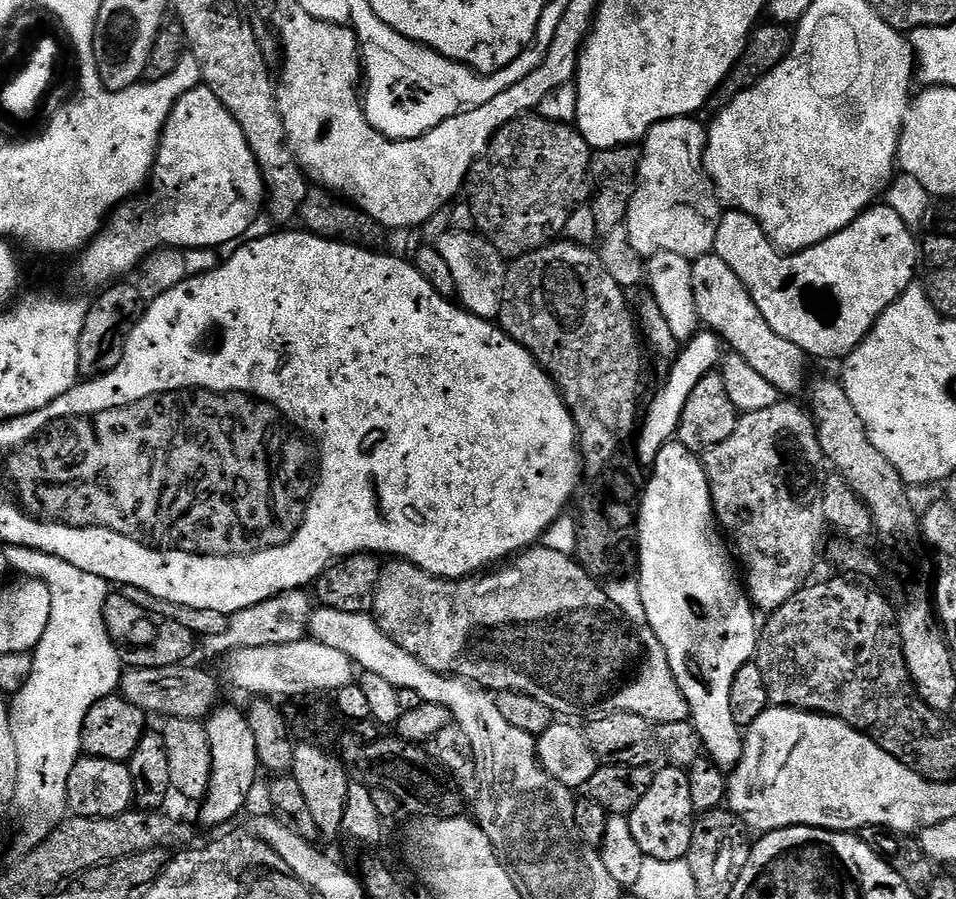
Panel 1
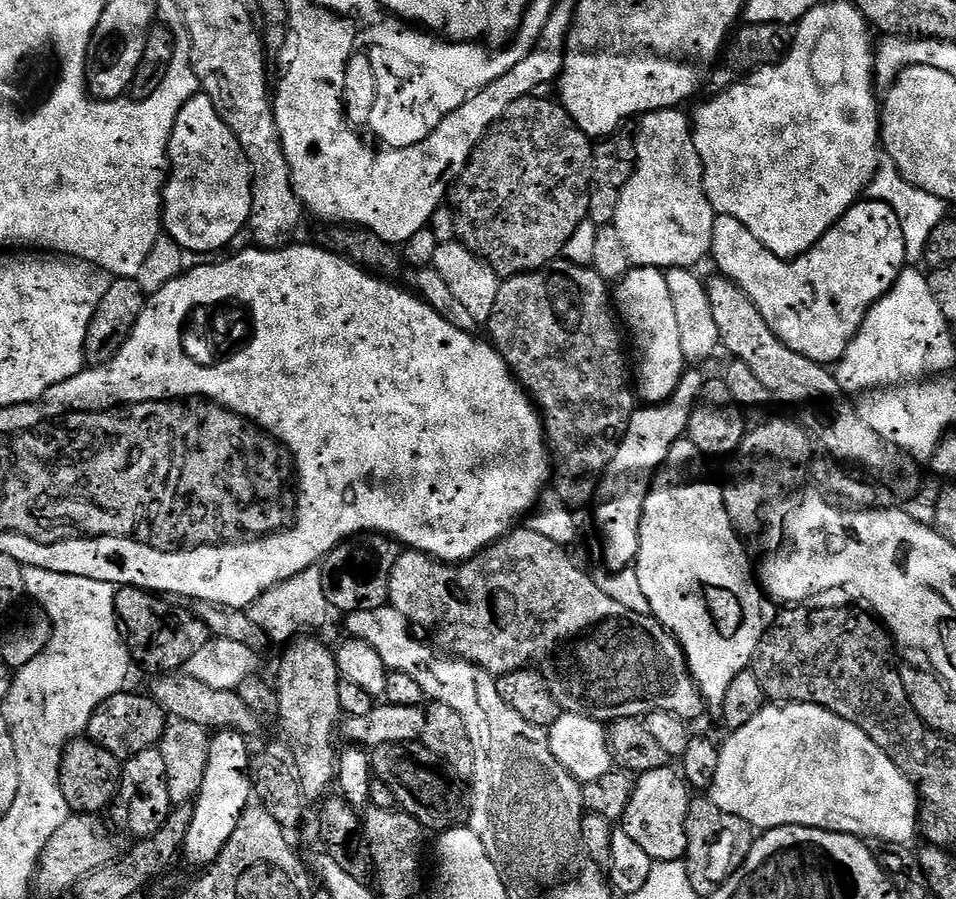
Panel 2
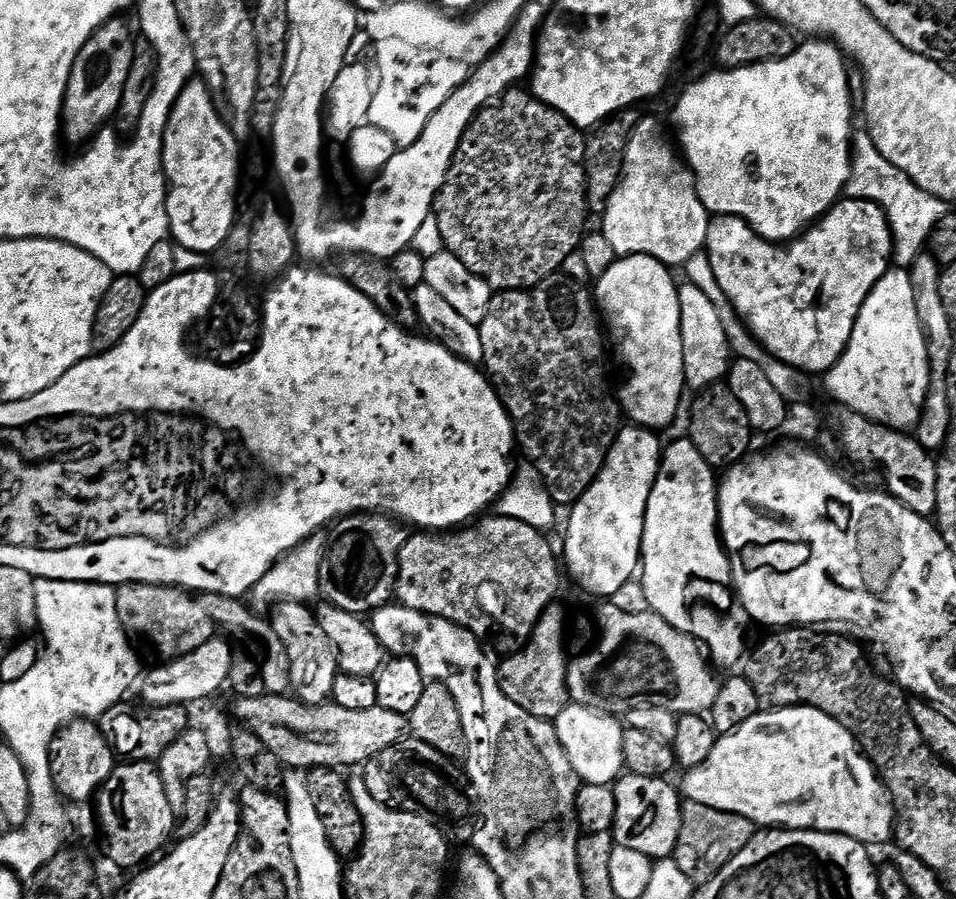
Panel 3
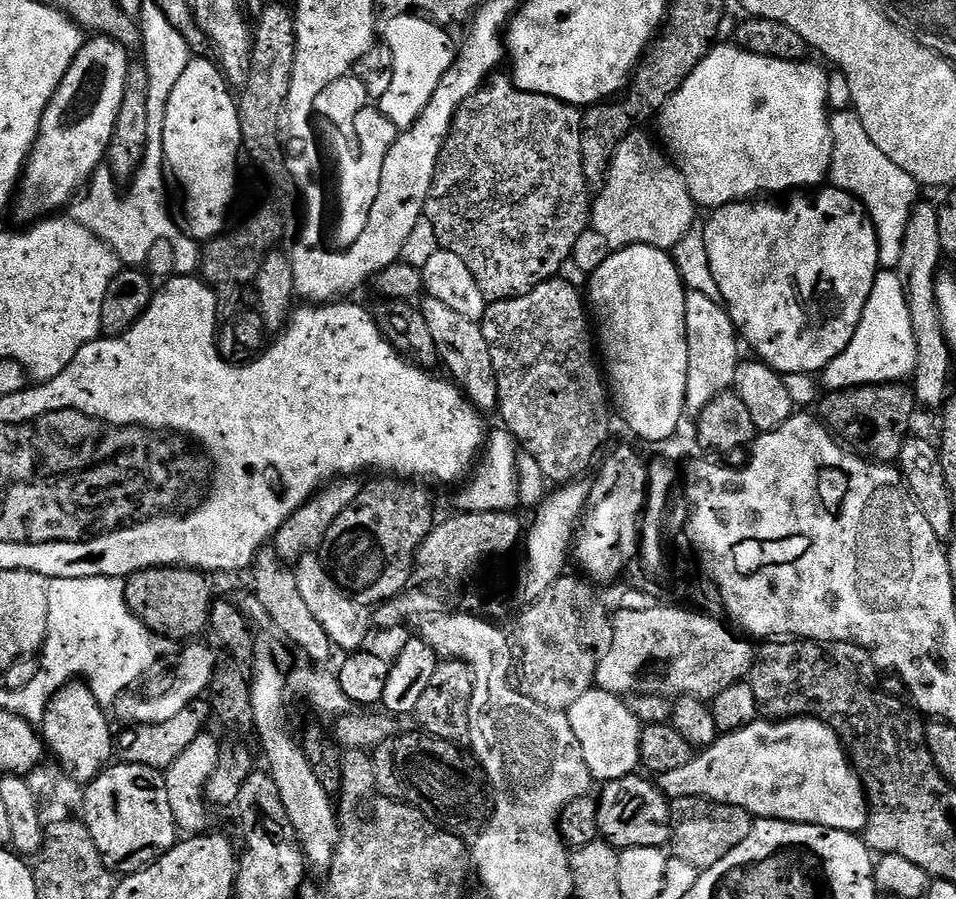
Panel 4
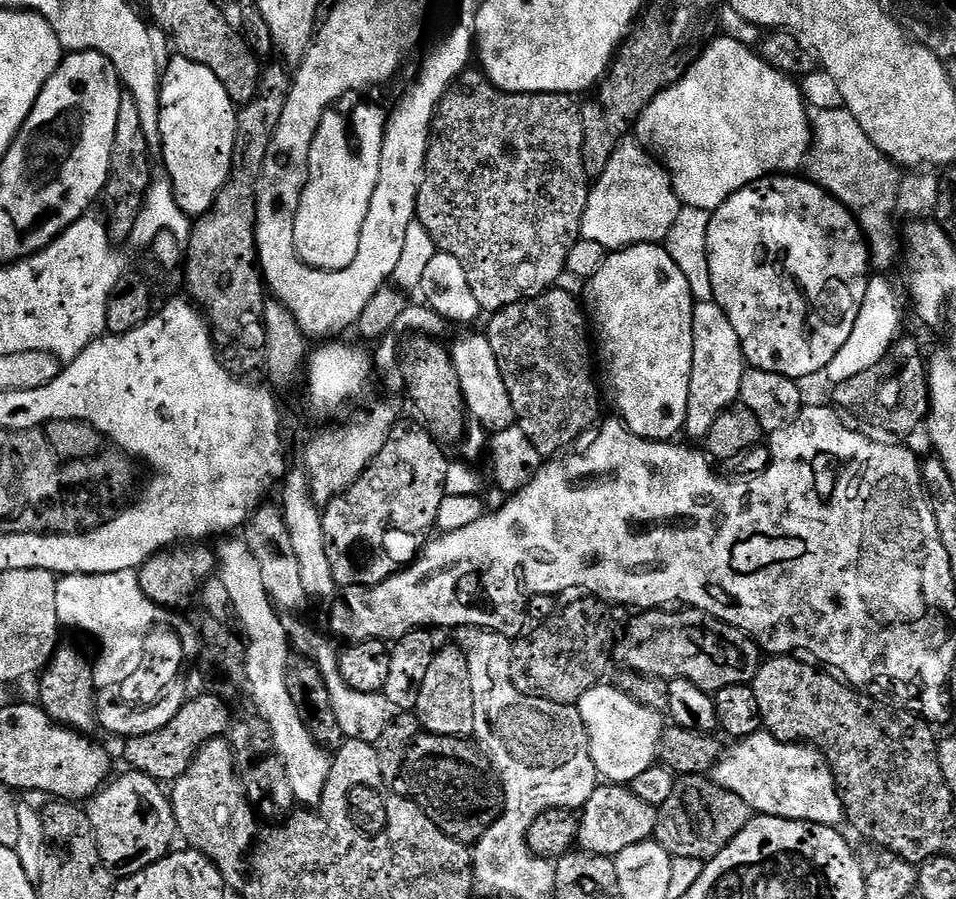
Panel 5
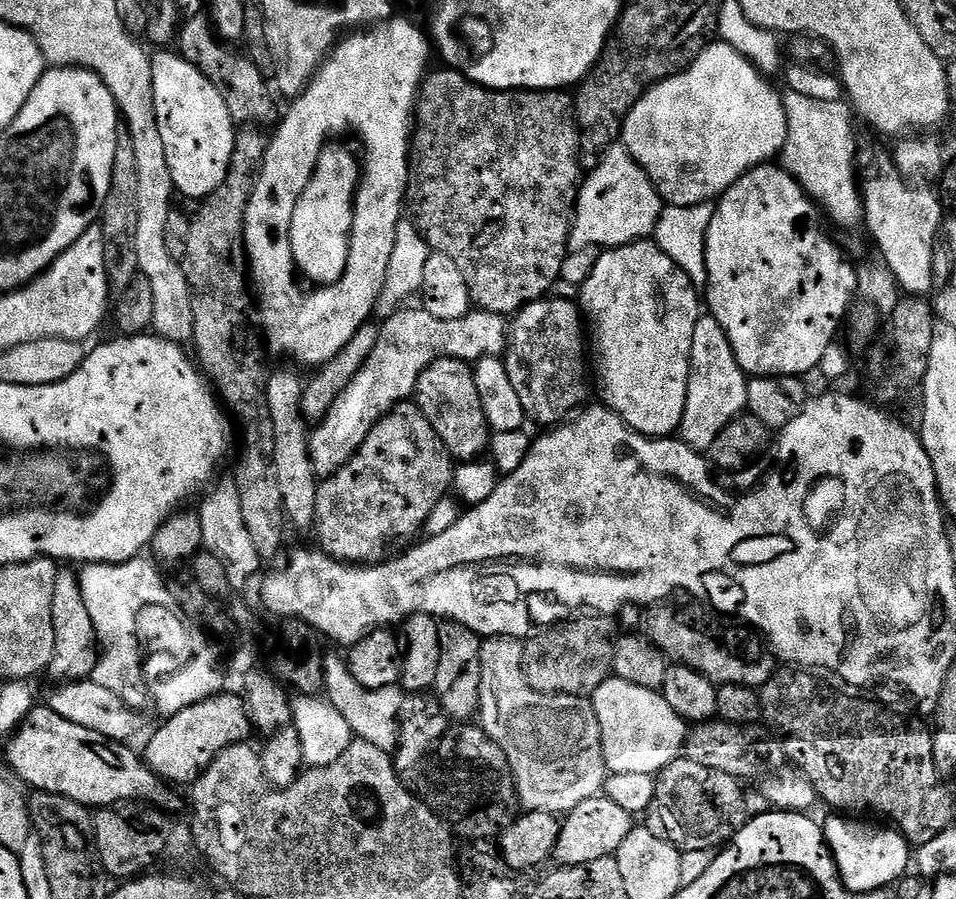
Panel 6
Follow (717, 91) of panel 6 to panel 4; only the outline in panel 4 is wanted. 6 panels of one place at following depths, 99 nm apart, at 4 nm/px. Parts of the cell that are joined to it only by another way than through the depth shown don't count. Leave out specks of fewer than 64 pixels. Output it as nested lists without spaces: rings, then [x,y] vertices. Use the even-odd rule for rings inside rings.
[[[720,42],[709,50],[706,58],[702,58],[702,62],[698,62],[698,66],[690,74],[690,78],[686,78],[686,82],[682,82],[682,86],[673,91],[670,99],[665,102],[664,107],[658,113],[660,136],[664,139],[663,147],[666,149],[667,155],[682,174],[692,199],[701,209],[715,210],[727,204],[748,202],[753,198],[763,197],[760,196],[763,192],[789,191],[788,193],[791,193],[793,190],[812,190],[823,185],[829,179],[832,171],[832,121],[828,106],[829,73],[823,72],[816,64],[808,63],[804,60],[779,60],[773,56],[762,58],[758,54],[744,52],[741,48],[736,47],[735,43],[723,44]]]

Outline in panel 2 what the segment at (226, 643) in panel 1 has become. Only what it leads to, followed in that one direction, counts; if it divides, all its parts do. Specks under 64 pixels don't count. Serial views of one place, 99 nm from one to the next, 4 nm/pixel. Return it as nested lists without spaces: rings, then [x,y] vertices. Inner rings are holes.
[[[315,567],[281,580],[266,590],[247,609],[246,616],[257,629],[261,628],[274,643],[287,645],[297,639],[307,628],[320,628],[328,620],[328,599],[322,590],[322,578]]]

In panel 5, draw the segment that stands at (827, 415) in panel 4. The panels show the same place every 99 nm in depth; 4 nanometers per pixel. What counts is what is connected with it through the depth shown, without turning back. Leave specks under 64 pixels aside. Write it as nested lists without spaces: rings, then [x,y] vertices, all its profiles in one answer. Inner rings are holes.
[[[907,338],[897,340],[878,366],[870,366],[870,370],[846,378],[846,382],[831,390],[831,403],[841,413],[849,412],[854,419],[865,420],[870,427],[885,432],[880,434],[888,438],[904,438],[900,436],[910,435],[928,418],[928,366],[925,357],[920,357],[919,346]]]

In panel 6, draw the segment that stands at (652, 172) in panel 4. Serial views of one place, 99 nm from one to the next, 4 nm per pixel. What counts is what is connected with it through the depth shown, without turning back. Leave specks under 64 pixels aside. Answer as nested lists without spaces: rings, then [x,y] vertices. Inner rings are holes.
[[[623,143],[611,144],[599,157],[596,169],[592,173],[583,177],[576,197],[576,215],[570,224],[570,235],[568,238],[569,249],[595,248],[597,250],[607,250],[610,248],[620,248],[623,244],[633,244],[635,240],[647,240],[655,233],[656,224],[659,222],[660,214],[666,205],[661,200],[654,182],[634,162],[634,158],[624,149]]]

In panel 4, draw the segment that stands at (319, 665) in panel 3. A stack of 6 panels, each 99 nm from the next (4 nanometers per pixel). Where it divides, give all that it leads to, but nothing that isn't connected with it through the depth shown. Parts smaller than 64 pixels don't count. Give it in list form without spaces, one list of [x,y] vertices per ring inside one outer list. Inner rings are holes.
[[[265,546],[260,549],[250,569],[250,575],[252,575],[251,591],[266,610],[270,624],[273,624],[290,643],[297,644],[300,647],[299,651],[310,661],[320,666],[327,665],[327,660],[334,655],[330,638],[326,638],[326,630],[322,630],[322,625],[314,619],[314,614],[310,614],[310,610],[306,607],[306,601],[298,591],[295,571],[278,555],[275,547]]]

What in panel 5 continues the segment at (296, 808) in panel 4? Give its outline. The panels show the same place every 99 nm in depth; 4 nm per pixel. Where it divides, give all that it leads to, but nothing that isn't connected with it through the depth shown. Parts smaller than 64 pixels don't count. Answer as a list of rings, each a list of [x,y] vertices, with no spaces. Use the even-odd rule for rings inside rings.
[[[228,538],[224,542],[225,544],[218,548],[218,578],[230,594],[233,613],[238,620],[240,616],[239,627],[246,637],[247,687],[250,692],[252,688],[252,698],[257,706],[255,709],[270,726],[272,746],[275,755],[286,766],[286,774],[290,778],[290,790],[294,790],[296,804],[315,805],[312,803],[315,800],[317,803],[323,797],[324,787],[332,772],[333,757],[327,748],[316,743],[310,730],[303,724],[298,707],[290,698],[285,678],[286,659],[284,660],[284,651],[289,651],[290,643],[281,613],[266,594],[266,585],[262,582],[261,567],[258,566],[257,559],[243,538]]]

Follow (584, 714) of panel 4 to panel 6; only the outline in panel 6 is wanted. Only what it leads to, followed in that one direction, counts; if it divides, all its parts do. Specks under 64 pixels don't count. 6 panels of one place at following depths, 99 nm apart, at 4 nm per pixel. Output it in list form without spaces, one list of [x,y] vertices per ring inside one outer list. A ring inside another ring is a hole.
[[[610,678],[602,682],[602,686],[598,686],[598,690],[592,693],[590,699],[598,714],[598,726],[602,730],[604,761],[609,773],[656,776],[666,766],[670,766],[670,762],[681,759],[684,744],[688,740],[690,724],[678,714],[674,714],[670,702],[666,702],[666,698],[659,691],[644,689],[632,682]]]

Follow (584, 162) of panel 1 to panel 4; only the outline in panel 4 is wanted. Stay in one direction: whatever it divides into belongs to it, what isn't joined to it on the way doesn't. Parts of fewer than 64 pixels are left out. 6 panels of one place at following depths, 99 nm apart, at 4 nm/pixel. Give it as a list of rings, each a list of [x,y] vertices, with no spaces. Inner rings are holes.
[[[496,74],[491,77],[490,83],[475,92],[456,112],[452,123],[452,130],[444,139],[444,148],[440,152],[440,163],[436,165],[436,173],[432,179],[432,189],[428,195],[426,205],[427,219],[431,220],[434,230],[442,234],[442,244],[445,249],[454,250],[470,266],[474,278],[478,282],[478,290],[482,290],[485,300],[513,300],[516,296],[530,294],[547,280],[561,275],[560,267],[571,261],[574,242],[583,232],[590,228],[590,185],[584,177],[584,163],[582,162],[582,112],[575,104],[563,104],[558,98],[550,98],[546,94],[523,92],[511,83],[507,75]]]

